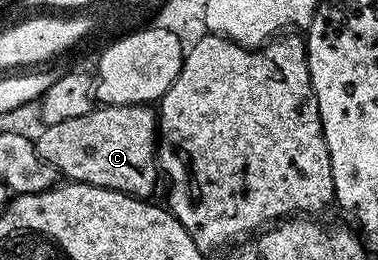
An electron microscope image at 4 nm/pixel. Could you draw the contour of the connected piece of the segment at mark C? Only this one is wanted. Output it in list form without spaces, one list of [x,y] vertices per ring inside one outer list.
[[[149,104],[102,105],[76,119],[45,126],[36,137],[38,153],[52,163],[63,178],[82,181],[105,189],[115,189],[143,199],[160,185],[156,164],[156,142],[159,140],[158,119]]]

